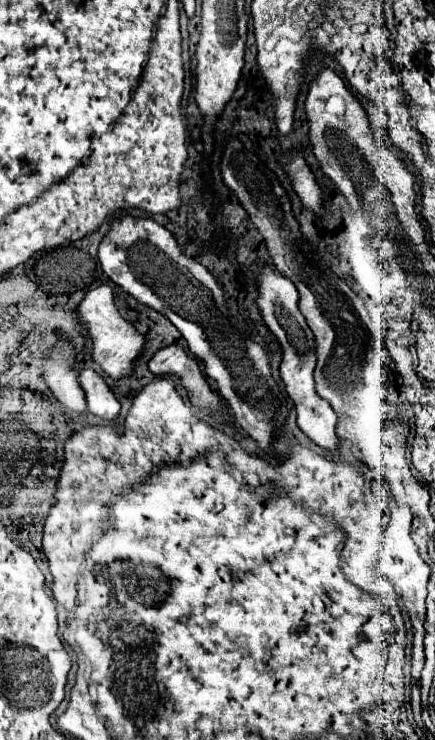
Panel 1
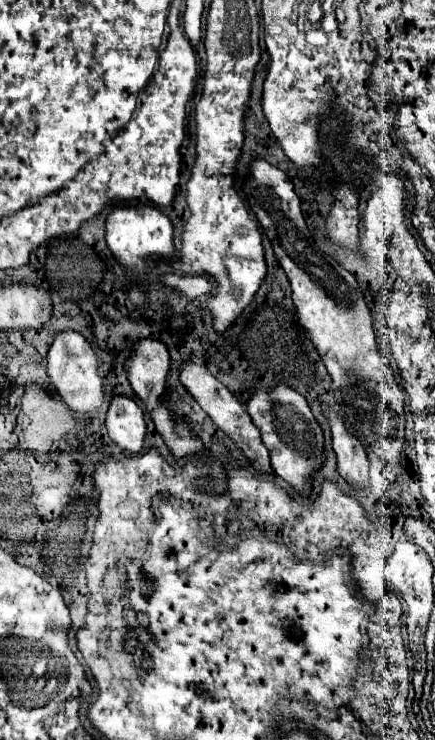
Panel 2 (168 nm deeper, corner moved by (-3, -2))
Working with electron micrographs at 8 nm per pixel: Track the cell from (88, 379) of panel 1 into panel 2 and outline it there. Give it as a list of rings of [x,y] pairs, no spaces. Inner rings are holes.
[[[111,395],[105,427],[109,437],[121,447],[131,453],[139,453],[143,447],[145,437],[145,421],[143,411],[137,403],[127,395]]]

